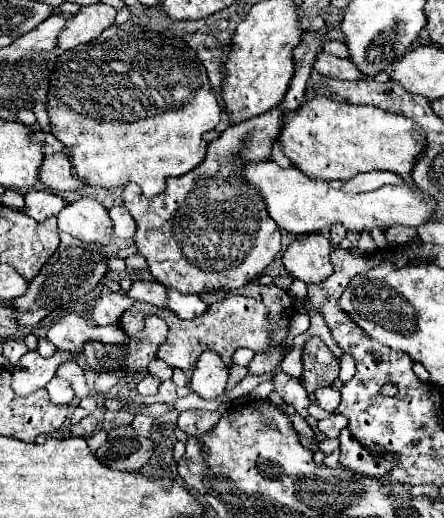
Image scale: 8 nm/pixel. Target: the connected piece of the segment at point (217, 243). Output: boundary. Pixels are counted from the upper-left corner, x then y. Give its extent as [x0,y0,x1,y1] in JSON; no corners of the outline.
[124,26,328,294]

